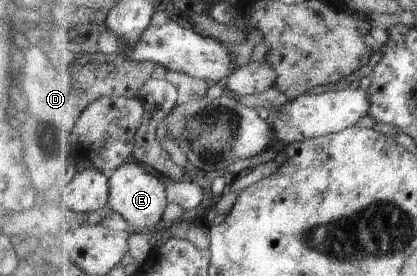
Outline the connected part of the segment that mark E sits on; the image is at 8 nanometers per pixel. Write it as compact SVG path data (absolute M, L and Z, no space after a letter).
M132 159L120 166L112 177L109 177L111 193L109 205L112 211L119 213L128 223L130 230L144 231L162 223L162 213L166 211L166 185L156 175L146 171L144 165Z

